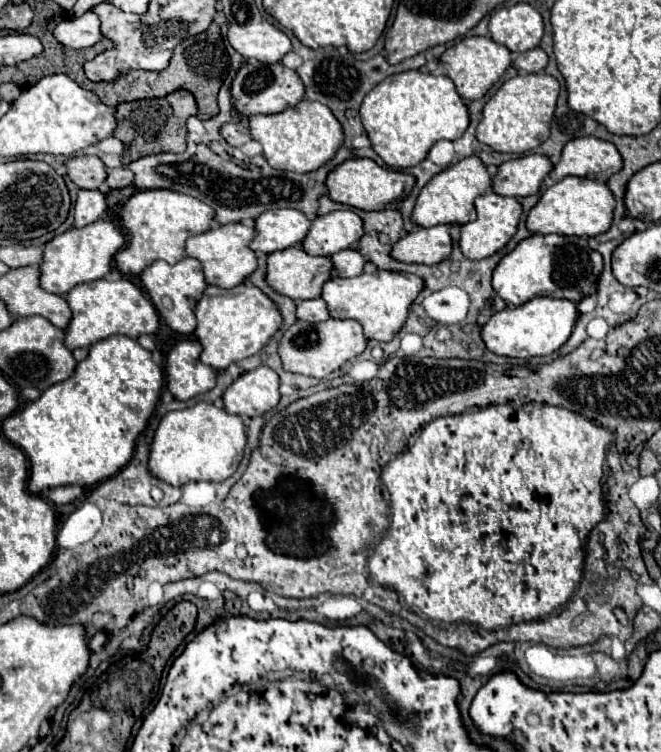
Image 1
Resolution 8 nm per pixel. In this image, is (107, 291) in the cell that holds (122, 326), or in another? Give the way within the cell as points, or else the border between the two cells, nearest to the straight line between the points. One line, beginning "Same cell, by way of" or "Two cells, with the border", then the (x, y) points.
Same cell, by way of (111, 309)

